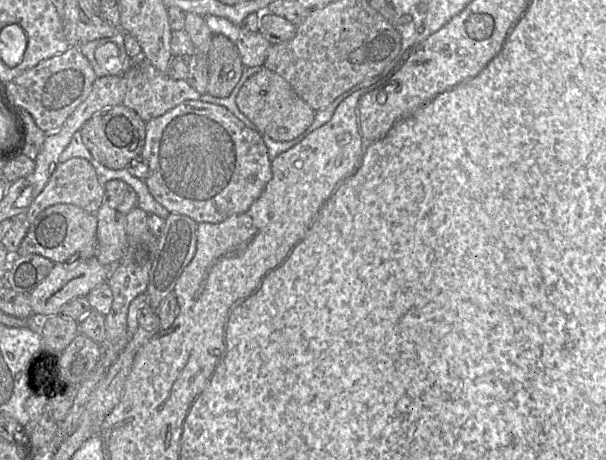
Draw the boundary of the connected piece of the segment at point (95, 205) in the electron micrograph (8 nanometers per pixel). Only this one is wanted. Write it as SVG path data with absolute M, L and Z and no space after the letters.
M73 157L57 164L44 189L25 213L25 219L31 224L42 211L55 204L73 204L88 213L96 214L105 200L105 188L98 180L95 168L84 158Z

